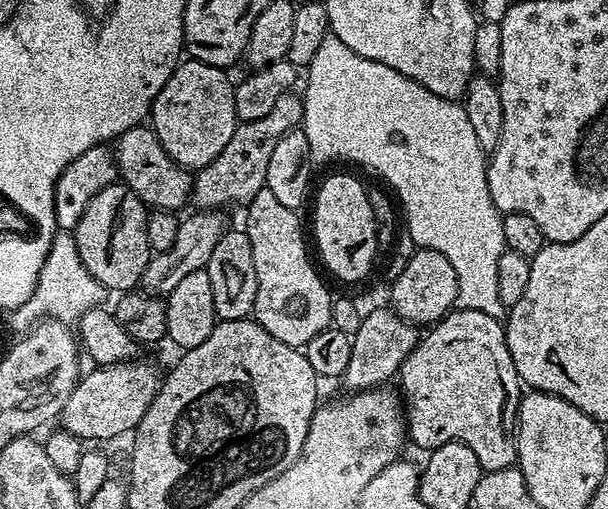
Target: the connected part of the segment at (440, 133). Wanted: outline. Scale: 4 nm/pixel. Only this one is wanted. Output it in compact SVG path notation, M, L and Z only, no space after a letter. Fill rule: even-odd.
M332 32L325 37L323 44L319 44L319 52L315 52L315 60L311 60L307 74L309 79L303 89L303 129L310 159L317 163L346 158L374 170L395 195L403 211L404 229L411 232L414 247L447 256L451 268L455 268L456 309L487 312L487 316L504 319L507 308L503 300L499 300L498 282L499 256L503 256L506 250L503 215L491 200L485 171L487 154L481 150L478 137L467 121L464 105L460 101L452 102L443 96L435 96L435 92L395 72L395 68L387 68L387 64L379 64L351 52L351 48L347 48L347 44Z

